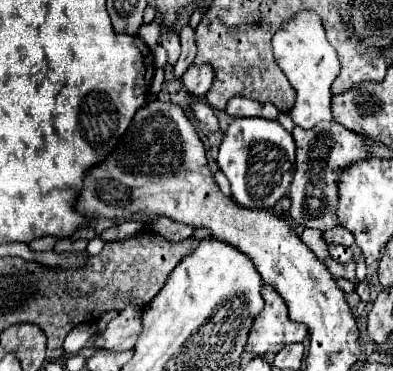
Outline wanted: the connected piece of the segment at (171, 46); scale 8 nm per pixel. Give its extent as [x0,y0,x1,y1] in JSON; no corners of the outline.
[160,31,180,65]

